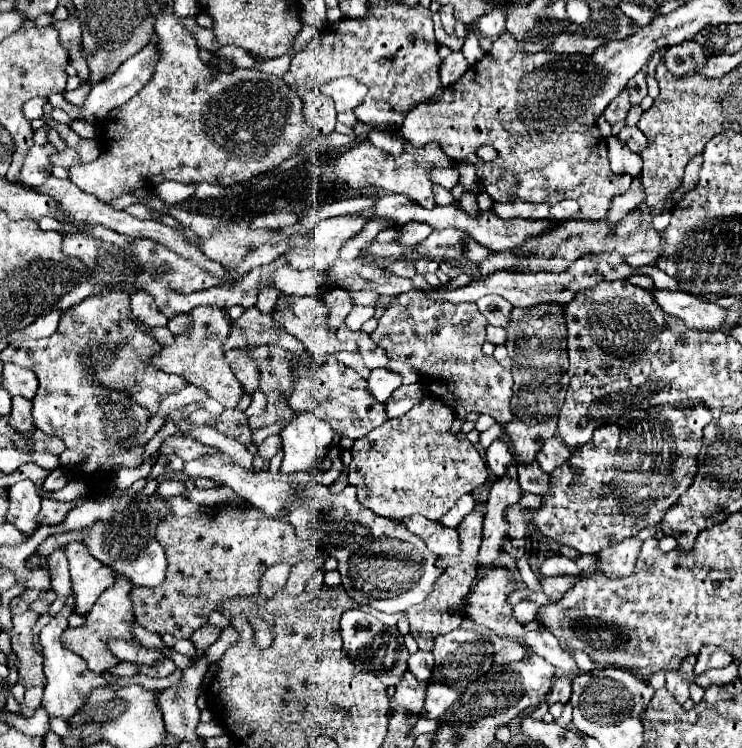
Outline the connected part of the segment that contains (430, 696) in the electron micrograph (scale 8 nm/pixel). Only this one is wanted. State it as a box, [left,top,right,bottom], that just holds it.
[424,684,466,718]

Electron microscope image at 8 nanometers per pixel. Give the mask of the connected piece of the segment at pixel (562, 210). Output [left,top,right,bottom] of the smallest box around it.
[550,200,576,220]

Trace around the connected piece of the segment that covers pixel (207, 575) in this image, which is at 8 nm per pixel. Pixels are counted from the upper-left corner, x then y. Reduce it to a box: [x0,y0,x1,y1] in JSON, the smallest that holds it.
[130,498,314,638]

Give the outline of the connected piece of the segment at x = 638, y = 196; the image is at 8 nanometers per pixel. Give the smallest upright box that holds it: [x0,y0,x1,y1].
[618,174,646,212]

